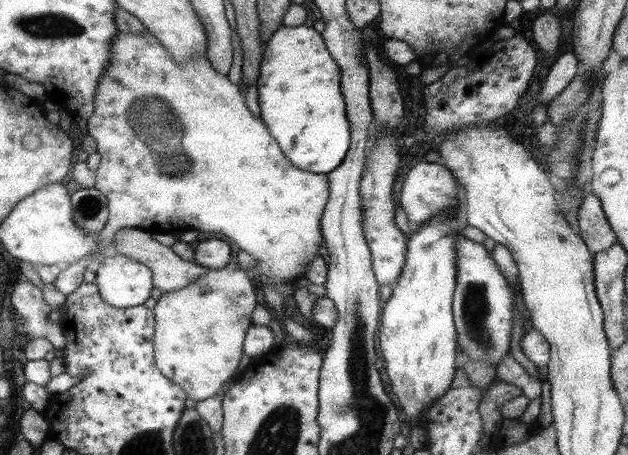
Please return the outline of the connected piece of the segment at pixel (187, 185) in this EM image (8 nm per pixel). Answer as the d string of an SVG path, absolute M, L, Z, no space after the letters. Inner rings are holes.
M116 31L113 40L109 45L109 60L104 66L102 75L98 78L95 91L94 111L87 119L87 135L94 138L97 143L97 152L100 153L101 162L95 175L93 188L100 191L107 198L109 216L108 221L100 233L100 246L102 255L100 257L86 257L84 261L76 261L69 266L63 266L61 273L53 283L57 289L68 296L76 291L77 287L84 282L84 273L97 268L100 258L108 258L114 255L114 237L126 228L139 228L152 235L173 235L177 237L179 233L194 229L197 232L221 233L237 243L240 251L252 255L256 259L256 268L252 275L260 277L266 283L271 282L276 285L288 284L293 289L294 281L299 278L306 278L306 271L309 264L320 256L320 248L325 245L321 233L321 217L324 213L326 202L329 200L327 174L312 173L304 171L292 165L292 162L284 155L279 143L272 137L268 127L258 119L256 115L248 109L245 96L242 96L238 85L232 84L227 76L216 71L207 57L193 55L187 62L176 63L167 49L149 32L142 34L130 34Z

